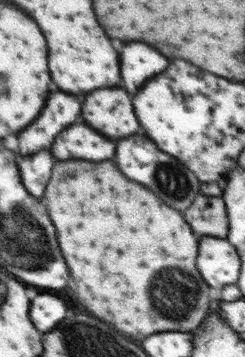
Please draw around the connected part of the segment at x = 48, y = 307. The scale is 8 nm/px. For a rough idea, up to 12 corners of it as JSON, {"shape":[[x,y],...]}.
{"shape":[[54,295],[32,299],[30,319],[38,331],[52,331],[66,317]]}

